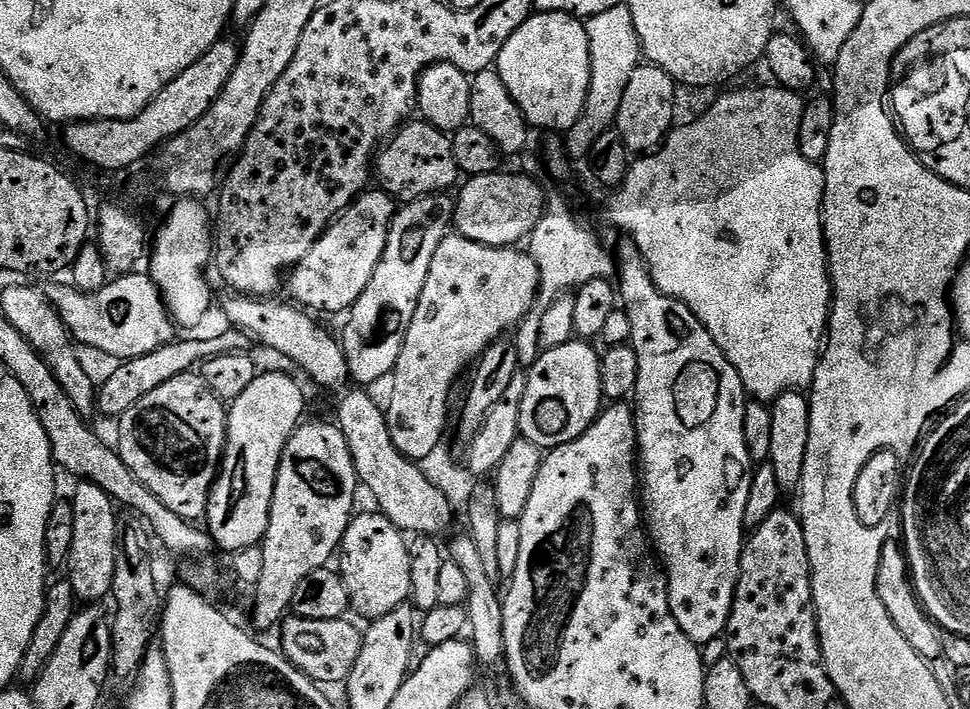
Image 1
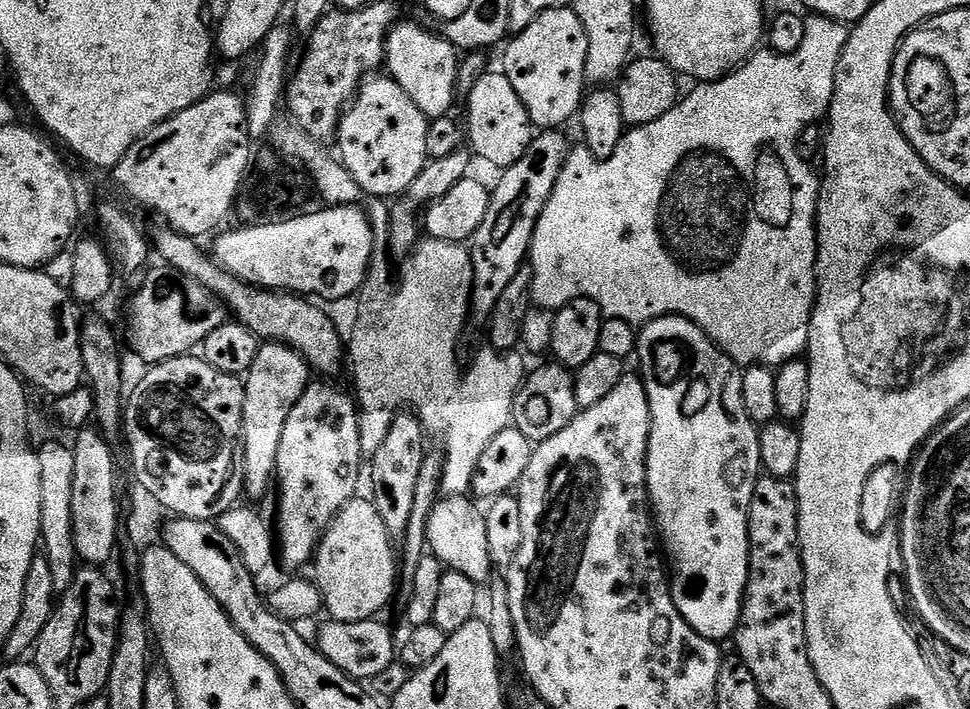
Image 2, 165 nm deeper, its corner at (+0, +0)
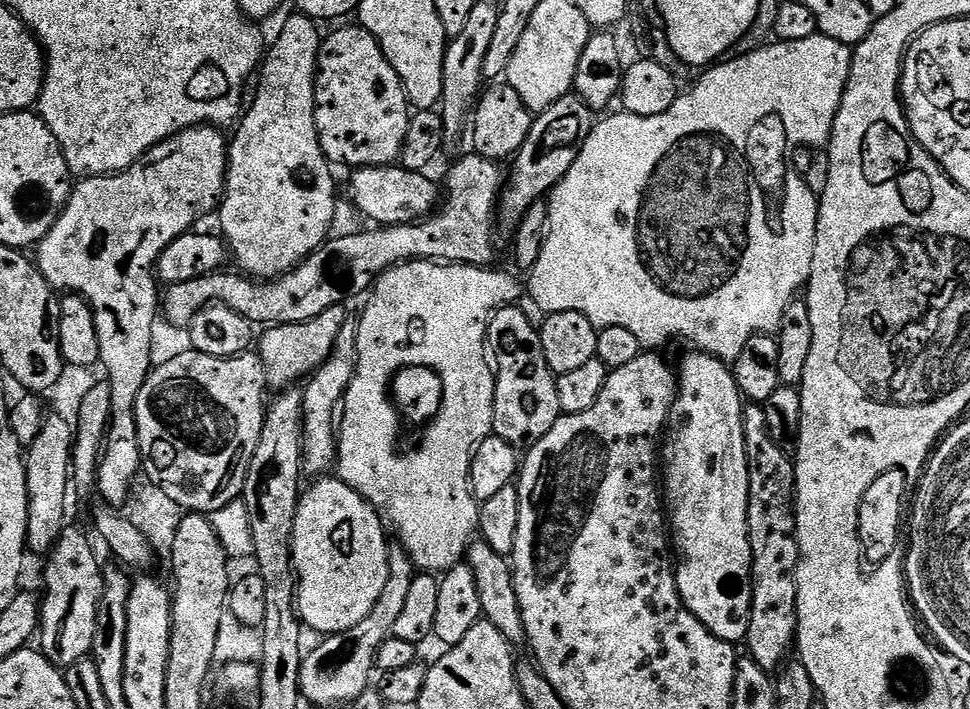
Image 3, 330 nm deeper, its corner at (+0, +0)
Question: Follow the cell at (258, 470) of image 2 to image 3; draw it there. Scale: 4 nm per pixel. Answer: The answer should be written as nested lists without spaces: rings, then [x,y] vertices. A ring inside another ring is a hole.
[[[344,304],[326,310],[326,314],[318,314],[318,318],[310,318],[310,322],[297,324],[278,324],[267,329],[264,337],[259,337],[258,354],[264,360],[264,369],[268,375],[268,383],[273,389],[287,390],[299,385],[300,379],[311,377],[321,364],[327,362],[332,352],[339,328],[350,315]]]

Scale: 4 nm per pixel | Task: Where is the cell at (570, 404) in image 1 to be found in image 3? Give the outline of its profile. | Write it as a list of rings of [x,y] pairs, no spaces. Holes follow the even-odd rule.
[[[518,306],[500,308],[492,313],[488,321],[486,344],[494,357],[496,371],[492,431],[517,450],[531,446],[546,435],[562,415],[558,402],[557,375],[546,362],[539,327],[532,324]]]

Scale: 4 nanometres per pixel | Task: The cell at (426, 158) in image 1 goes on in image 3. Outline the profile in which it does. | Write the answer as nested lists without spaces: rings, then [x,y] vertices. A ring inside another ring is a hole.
[[[355,26],[356,28],[340,28],[337,32],[332,32],[323,37],[320,46],[320,62],[316,74],[316,129],[318,130],[318,138],[325,156],[333,165],[349,164],[349,169],[357,168],[387,168],[395,165],[400,159],[400,151],[404,145],[406,138],[406,130],[408,129],[408,121],[410,119],[410,105],[408,95],[404,92],[402,82],[398,78],[398,74],[394,70],[394,66],[386,58],[383,48],[371,36],[363,26]]]

